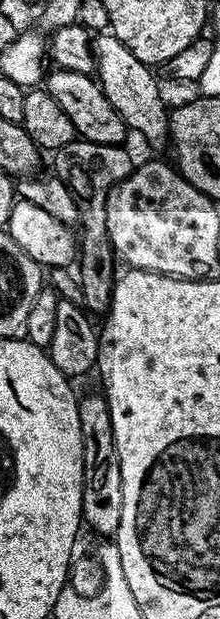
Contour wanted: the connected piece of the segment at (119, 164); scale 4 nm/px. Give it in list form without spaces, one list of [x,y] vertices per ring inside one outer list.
[[[76,139],[65,143],[65,147],[54,150],[55,169],[54,176],[73,195],[79,208],[77,222],[77,280],[81,291],[81,305],[88,314],[106,314],[111,305],[111,287],[115,284],[117,276],[117,258],[111,247],[105,211],[107,210],[107,196],[111,194],[114,185],[120,185],[133,168],[129,154],[123,150],[122,144],[106,145]]]

